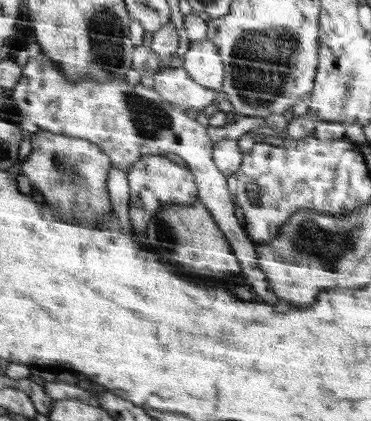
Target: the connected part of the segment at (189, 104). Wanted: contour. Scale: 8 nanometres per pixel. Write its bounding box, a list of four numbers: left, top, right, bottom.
[153,67,220,110]

